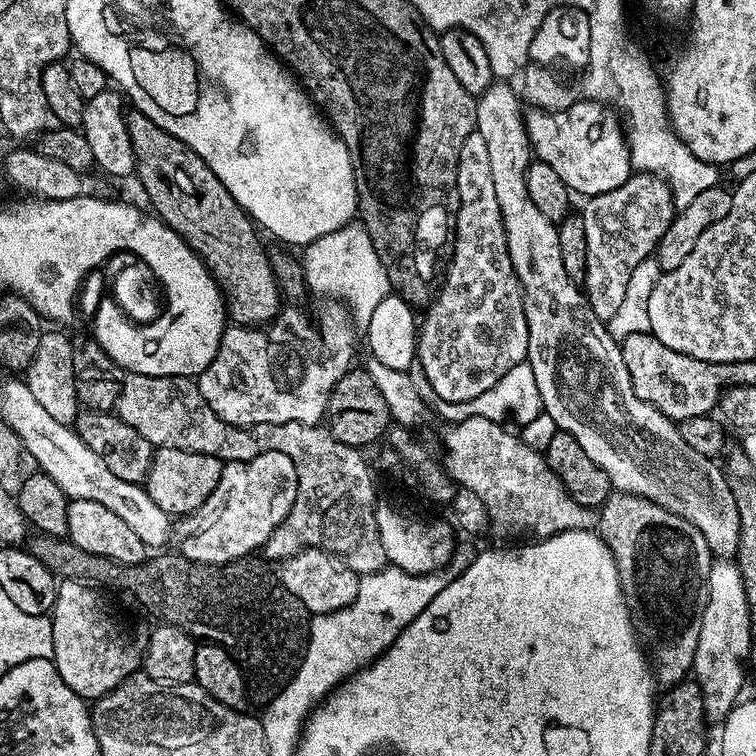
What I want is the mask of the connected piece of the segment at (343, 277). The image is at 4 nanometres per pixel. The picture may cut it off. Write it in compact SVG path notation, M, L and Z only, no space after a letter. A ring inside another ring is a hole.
M353 222L303 245L302 267L304 282L309 293L317 292L320 298L331 298L339 302L350 313L355 327L367 330L370 326L370 314L382 298L390 295L388 275L374 250L370 234L366 234L364 225Z

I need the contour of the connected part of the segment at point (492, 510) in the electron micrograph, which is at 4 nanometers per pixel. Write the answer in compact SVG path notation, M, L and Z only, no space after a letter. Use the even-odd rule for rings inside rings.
M474 416L444 429L446 430L442 464L459 487L474 490L474 494L482 498L482 503L488 511L491 531L496 531L500 536L509 536L512 539L509 541L512 542L535 542L570 530L591 529L597 523L598 516L593 509L582 506L574 502L574 498L570 498L554 470L550 470L543 451L526 446L523 438L517 433L515 436L514 433L507 432L508 428L505 425Z

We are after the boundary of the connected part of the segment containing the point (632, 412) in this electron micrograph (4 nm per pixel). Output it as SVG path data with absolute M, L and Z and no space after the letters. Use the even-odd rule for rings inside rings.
M493 82L476 100L476 131L482 134L482 138L486 142L486 154L490 157L490 174L494 181L494 194L498 194L498 210L502 214L502 222L504 223L504 242L508 245L510 262L512 263L512 268L516 271L516 283L524 293L526 361L531 369L534 370L535 381L538 382L538 389L541 394L543 411L546 414L550 414L550 418L554 418L559 431L570 434L578 442L578 446L582 446L582 450L586 450L586 454L590 454L593 462L598 462L598 466L602 466L602 470L606 470L606 474L610 478L615 491L641 496L666 510L670 510L670 514L678 514L682 518L686 518L686 522L698 526L698 530L702 532L702 538L706 538L708 549L713 554L720 558L735 557L736 548L740 545L740 515L738 514L738 506L736 505L734 494L730 490L728 480L724 477L723 467L713 457L698 454L698 450L693 450L692 447L686 446L677 421L672 420L666 414L662 414L654 406L650 406L650 402L642 402L642 398L638 398L638 394L634 394L634 390L630 386L630 374L626 370L626 362L622 362L622 350L618 341L608 332L607 323L596 317L594 310L588 304L588 297L584 295L578 284L567 276L565 267L562 266L557 225L552 224L550 218L546 218L546 214L542 214L542 210L538 210L538 206L534 206L534 201L530 198L530 190L526 190L526 170L534 159L534 153L532 145L528 143L528 129L524 127L525 113L523 111L520 112L521 97L518 95L517 89L515 92L508 84L511 83Z

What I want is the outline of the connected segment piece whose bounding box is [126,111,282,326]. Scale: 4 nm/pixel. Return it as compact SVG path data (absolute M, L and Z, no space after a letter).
M129 111L126 119L136 159L134 176L140 179L152 203L151 211L200 255L200 261L220 287L233 325L271 325L281 315L282 293L276 283L269 249L264 249L261 233L252 217L241 210L238 202L234 202L230 190L222 186L214 170L210 170L210 166L206 166L190 146L162 130L151 115Z

